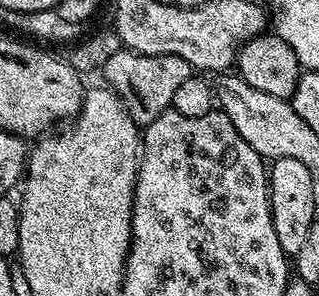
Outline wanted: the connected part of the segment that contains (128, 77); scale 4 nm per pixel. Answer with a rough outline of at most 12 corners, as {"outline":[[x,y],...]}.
{"outline":[[125,47],[100,70],[139,127],[174,104],[191,75],[176,55]]}

